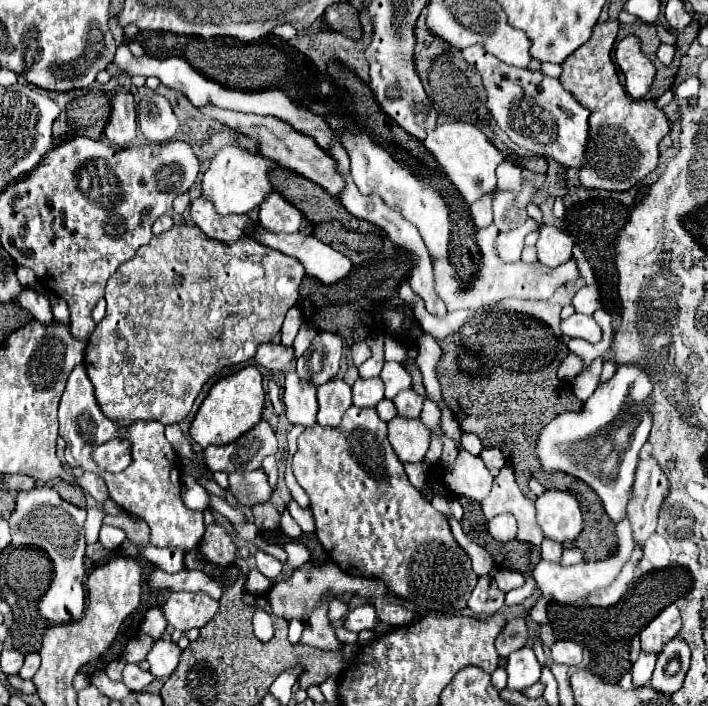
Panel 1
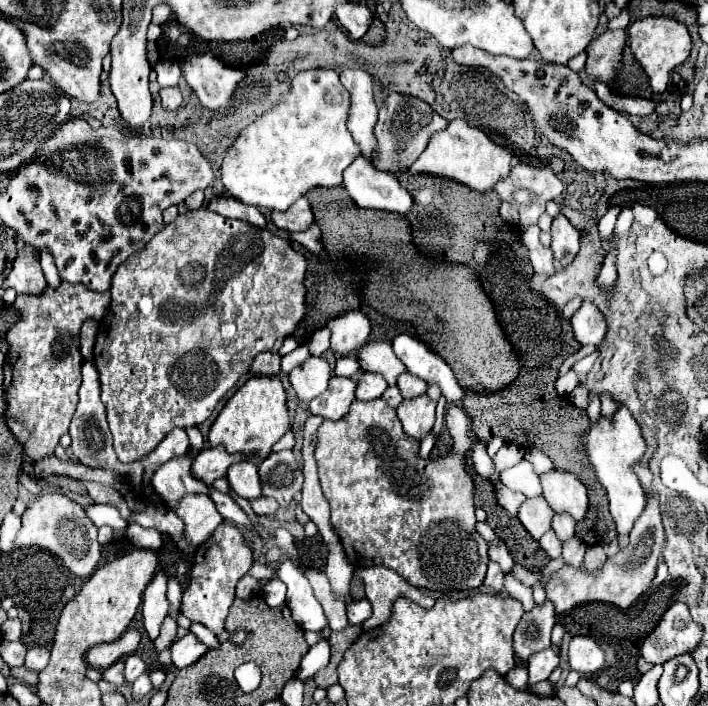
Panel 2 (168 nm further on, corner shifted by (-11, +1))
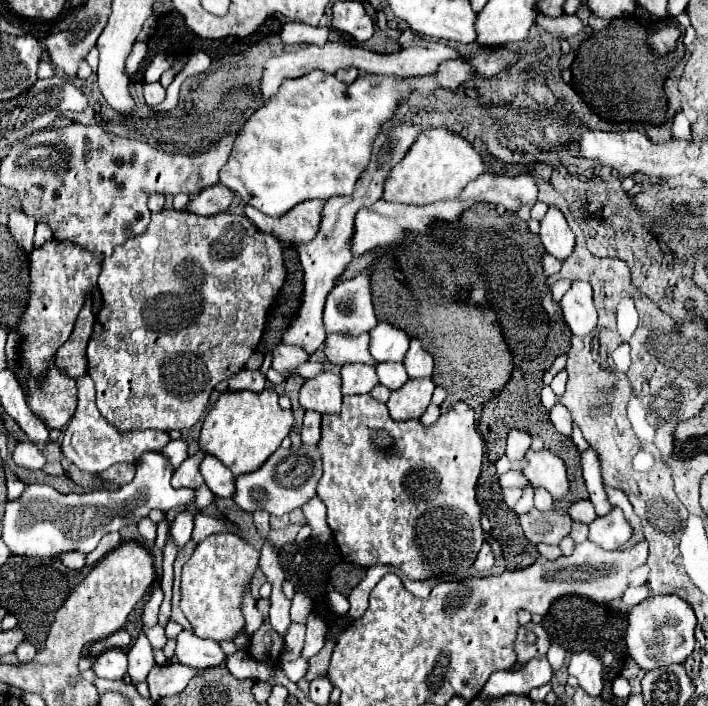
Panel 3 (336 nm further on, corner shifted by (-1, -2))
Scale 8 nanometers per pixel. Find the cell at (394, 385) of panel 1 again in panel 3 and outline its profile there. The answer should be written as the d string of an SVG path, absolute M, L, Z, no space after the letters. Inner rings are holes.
M326 334L326 342L324 342L324 354L328 356L330 362L334 364L354 364L354 362L362 362L362 364L376 364L374 358L368 352L368 334L360 334L356 338L352 336L344 336L344 334Z

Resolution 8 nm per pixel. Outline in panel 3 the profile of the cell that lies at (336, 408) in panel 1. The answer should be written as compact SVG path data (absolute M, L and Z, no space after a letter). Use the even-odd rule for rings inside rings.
M326 370L316 378L310 378L300 388L300 406L320 414L338 414L342 406L340 376Z

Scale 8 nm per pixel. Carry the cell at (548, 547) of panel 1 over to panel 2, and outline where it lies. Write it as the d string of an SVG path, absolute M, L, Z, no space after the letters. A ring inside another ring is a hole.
M554 515L554 519L552 519L552 529L554 529L554 533L560 541L572 539L574 537L574 527L576 527L576 523L568 515Z

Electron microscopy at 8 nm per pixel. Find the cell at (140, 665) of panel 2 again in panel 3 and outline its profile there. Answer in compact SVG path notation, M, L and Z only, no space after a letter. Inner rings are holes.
M120 648L104 650L92 662L94 674L102 676L102 678L110 678L110 680L120 680L122 674L126 672L126 668L128 668L128 660Z

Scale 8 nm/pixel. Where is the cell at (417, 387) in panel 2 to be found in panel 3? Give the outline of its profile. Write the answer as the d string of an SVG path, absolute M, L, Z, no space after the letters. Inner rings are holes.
M380 362L376 366L376 374L378 374L378 380L390 390L398 390L408 380L404 364L400 362Z

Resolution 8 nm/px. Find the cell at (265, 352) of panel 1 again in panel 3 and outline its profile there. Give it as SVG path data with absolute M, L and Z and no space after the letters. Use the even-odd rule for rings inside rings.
M242 370L238 376L232 376L230 380L224 380L222 384L216 386L218 392L262 392L266 386L266 378L262 376L260 370Z

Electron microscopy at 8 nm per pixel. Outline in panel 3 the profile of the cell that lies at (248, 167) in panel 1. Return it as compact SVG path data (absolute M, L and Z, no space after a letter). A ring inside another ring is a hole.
M486 46L478 52L472 52L470 56L464 56L460 54L458 58L452 58L452 60L444 60L438 70L434 74L428 74L428 76L412 76L412 78L396 78L396 76L380 76L380 74L360 74L352 84L344 84L340 82L334 74L328 74L324 70L314 70L302 78L294 78L294 80L284 80L282 88L278 90L278 96L274 96L274 100L262 108L258 108L252 118L244 124L244 130L242 134L238 136L238 140L234 142L234 148L232 148L232 154L228 158L228 162L224 164L222 172L220 172L220 182L226 184L232 192L240 194L242 200L246 204L252 204L254 208L258 208L260 212L268 214L268 216L284 216L290 208L294 208L296 204L304 202L304 200L312 200L312 198L332 198L332 196L344 196L344 194L350 194L354 192L354 184L356 180L360 178L360 174L366 170L368 162L370 162L370 156L372 156L372 144L376 140L376 136L382 132L382 128L396 116L396 110L400 108L400 104L412 94L412 92L418 92L420 96L430 96L434 94L438 88L446 88L450 92L458 92L458 88L464 84L464 82L470 82L470 80L482 80L482 78L494 78L498 74L502 74L504 70L508 68L514 68L518 62L522 60L522 52L514 52L514 50L508 50L508 48L502 48L502 46Z

